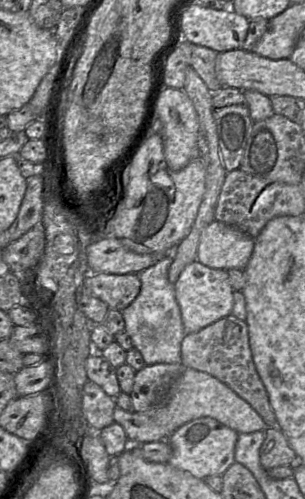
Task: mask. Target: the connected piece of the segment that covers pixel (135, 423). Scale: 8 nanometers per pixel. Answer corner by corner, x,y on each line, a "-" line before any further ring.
186,368
173,382
166,398
159,405
143,412
125,411
118,406
113,411
113,420
123,427
130,445
168,440
179,427
200,417
211,417
239,434
268,428
250,404
226,384
206,372
192,368

